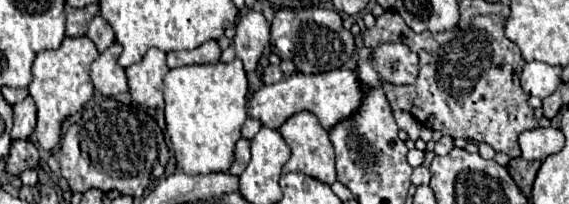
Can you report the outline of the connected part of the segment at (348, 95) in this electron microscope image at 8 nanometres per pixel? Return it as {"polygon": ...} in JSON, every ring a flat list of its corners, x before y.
{"polygon":[[296,71,294,75,272,83,272,85,262,85,252,99,248,101,248,117,258,119,262,125,268,125,270,129,280,129,280,125,292,117,294,113,300,111,310,111,318,117,320,125,324,129,330,129,344,117,352,115,362,99,362,89,352,71,326,71,326,73,316,73,316,75,306,75]]}

